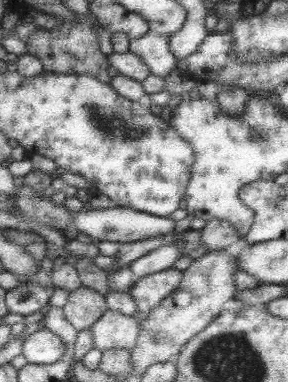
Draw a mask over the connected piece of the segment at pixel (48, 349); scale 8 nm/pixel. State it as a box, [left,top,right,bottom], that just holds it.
[20,328,65,365]

